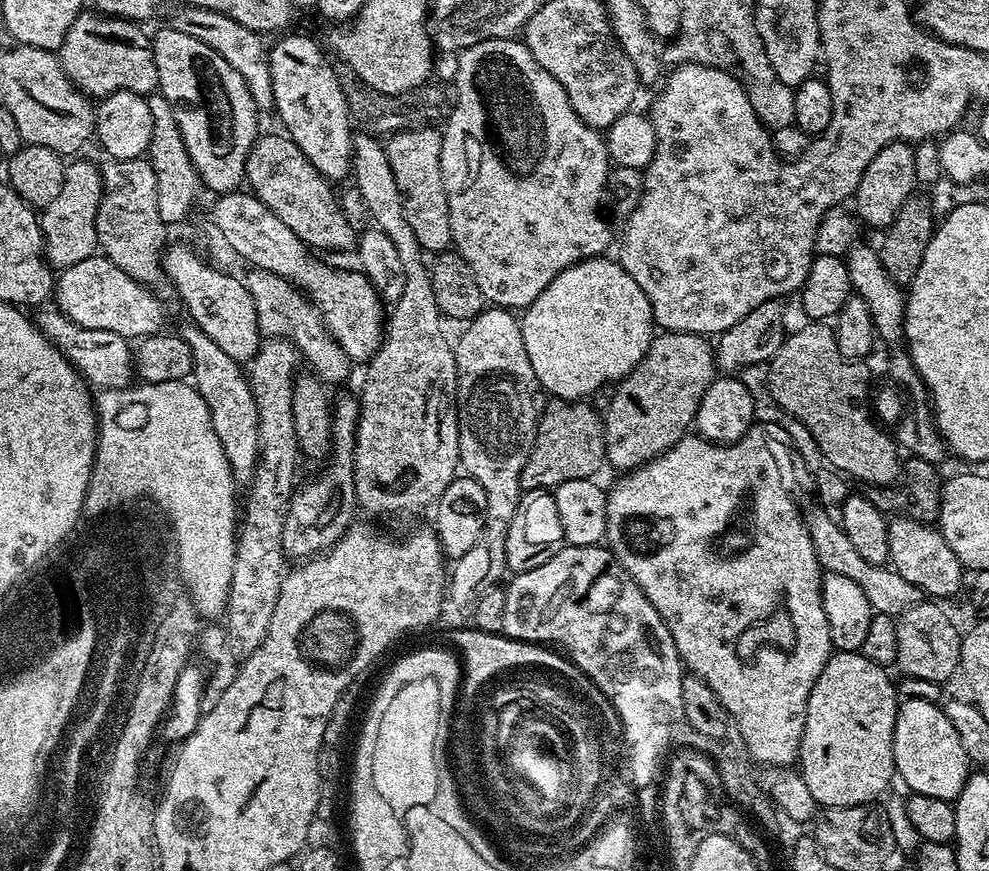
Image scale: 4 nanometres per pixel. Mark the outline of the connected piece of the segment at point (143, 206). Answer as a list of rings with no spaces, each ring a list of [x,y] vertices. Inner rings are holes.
[[[147,158],[138,160],[114,160],[109,159],[108,165],[103,165],[104,197],[100,199],[98,206],[98,218],[96,219],[96,242],[99,251],[108,257],[114,266],[120,270],[126,270],[134,282],[145,284],[153,292],[163,293],[163,288],[169,287],[168,275],[164,273],[164,250],[169,243],[169,225],[162,222],[158,214],[158,182],[154,178],[154,170]]]

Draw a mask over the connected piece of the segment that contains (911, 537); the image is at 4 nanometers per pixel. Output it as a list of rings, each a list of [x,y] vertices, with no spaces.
[[[893,515],[888,521],[888,537],[890,538],[890,554],[888,559],[906,582],[914,582],[924,591],[925,597],[952,596],[960,587],[965,587],[966,569],[960,563],[958,554],[950,550],[946,538],[931,524],[923,524],[909,516]]]

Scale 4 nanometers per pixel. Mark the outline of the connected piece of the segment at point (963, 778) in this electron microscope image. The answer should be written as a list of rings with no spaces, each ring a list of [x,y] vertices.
[[[904,700],[896,709],[896,725],[894,726],[894,762],[896,776],[904,779],[904,784],[912,794],[926,794],[930,798],[942,798],[955,802],[962,794],[970,775],[970,761],[962,741],[958,738],[958,730],[946,718],[943,707],[931,700]]]

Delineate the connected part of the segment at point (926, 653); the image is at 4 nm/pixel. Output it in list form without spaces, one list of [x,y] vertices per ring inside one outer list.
[[[925,602],[914,606],[910,610],[903,612],[896,620],[898,630],[898,658],[895,667],[904,671],[905,677],[913,680],[929,680],[935,684],[940,684],[948,680],[952,675],[957,675],[960,666],[960,642],[962,639],[961,629],[956,629],[952,625],[952,620],[939,608],[939,603]]]

